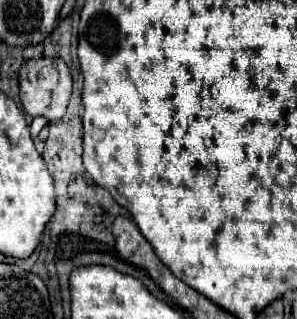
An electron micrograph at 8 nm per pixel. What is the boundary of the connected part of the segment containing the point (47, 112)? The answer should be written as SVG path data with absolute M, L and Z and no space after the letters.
M52 56L52 58L32 58L28 60L18 74L18 84L20 84L20 100L24 110L30 116L44 116L48 122L60 120L66 112L66 104L72 94L72 76L68 66L64 64L62 58Z

